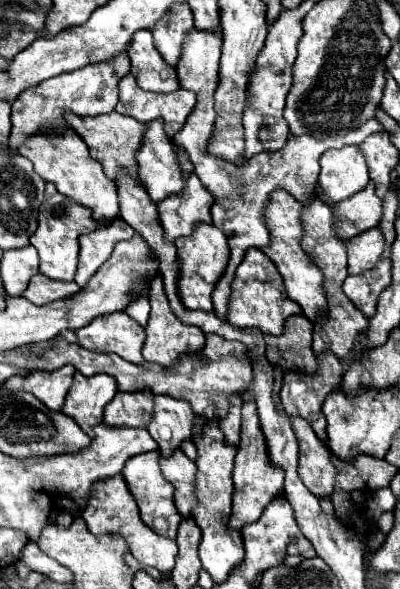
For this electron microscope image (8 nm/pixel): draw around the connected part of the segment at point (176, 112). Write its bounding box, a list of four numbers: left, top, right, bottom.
[116,74,196,138]

